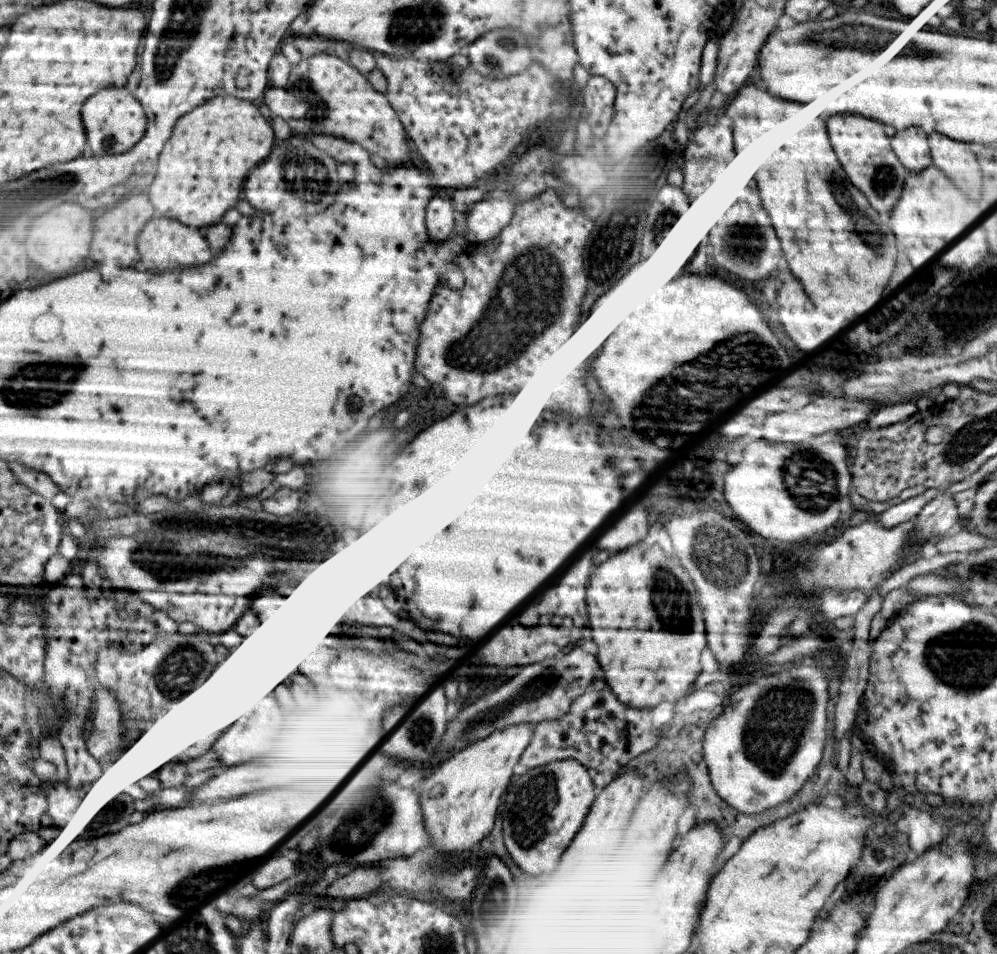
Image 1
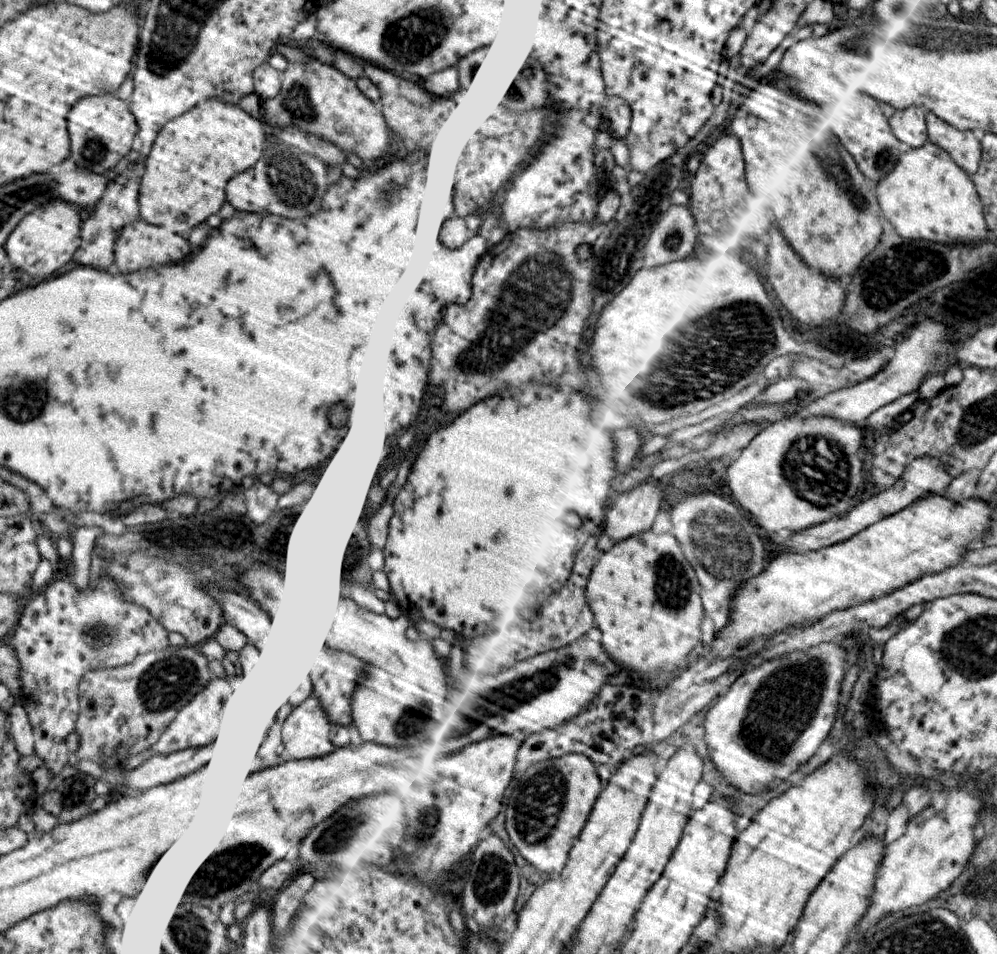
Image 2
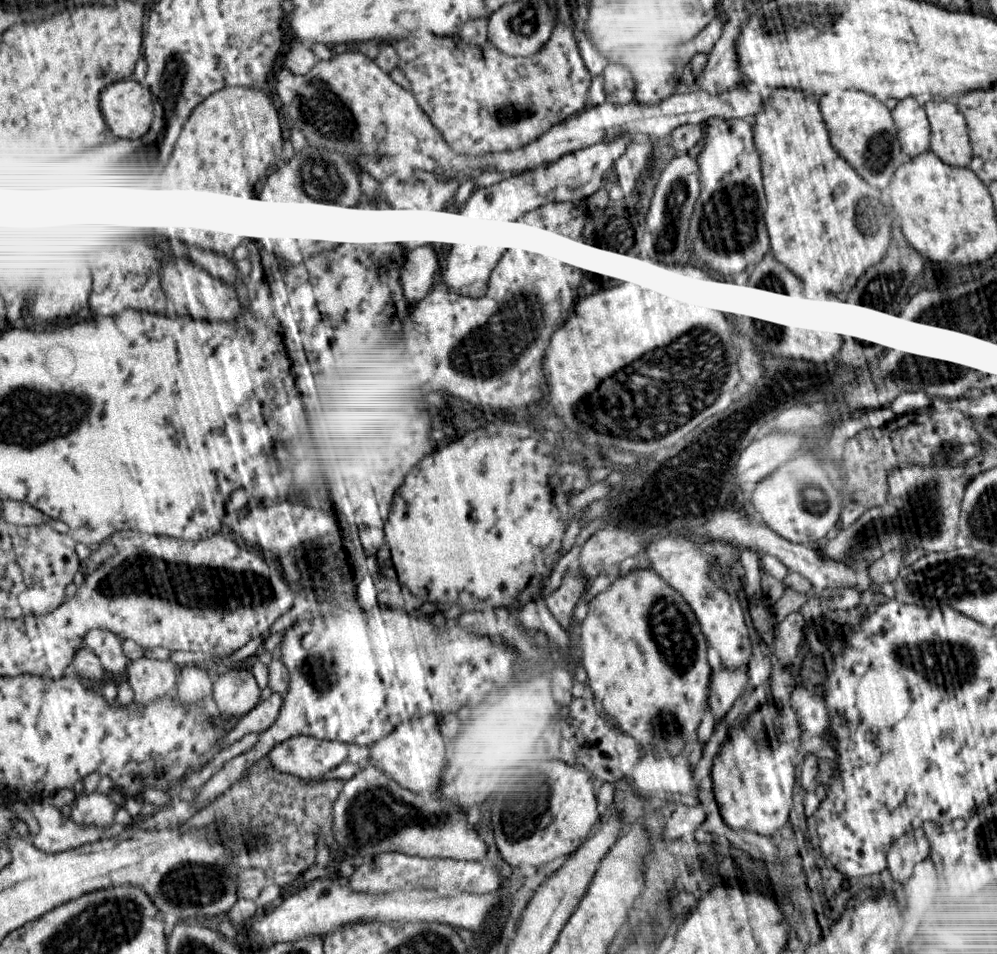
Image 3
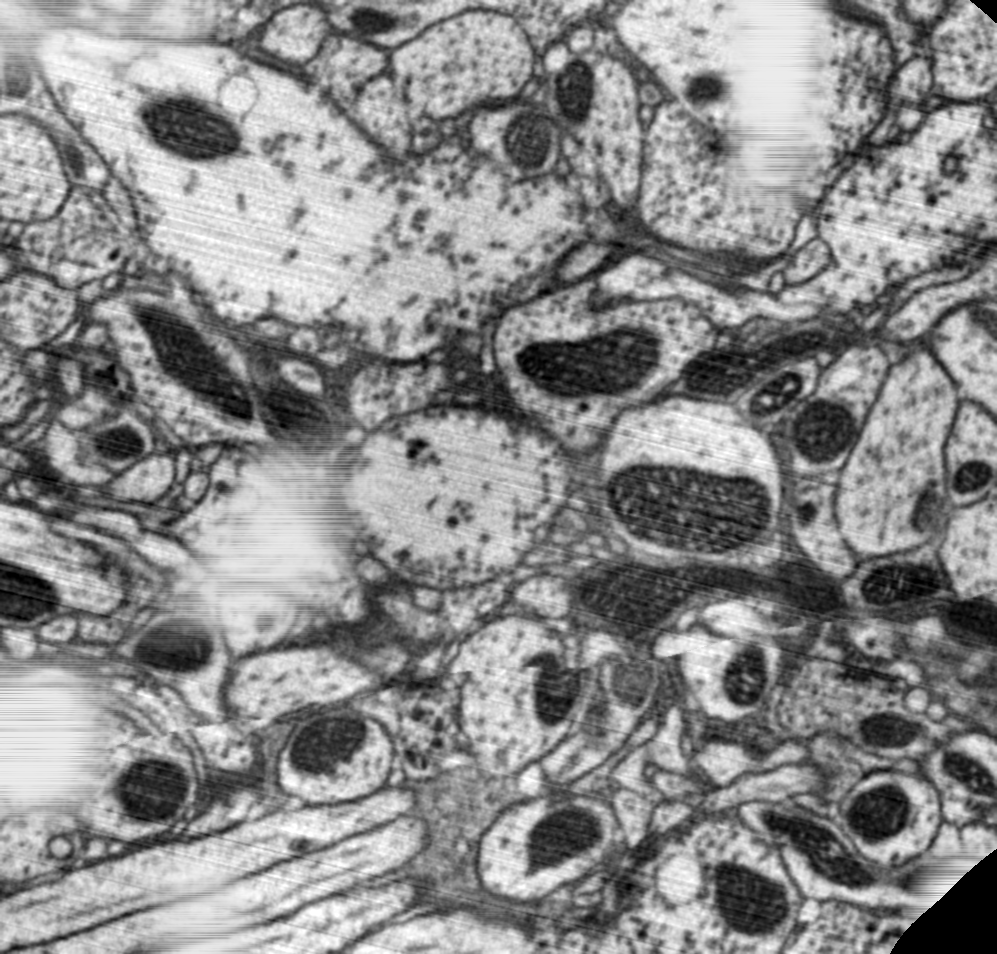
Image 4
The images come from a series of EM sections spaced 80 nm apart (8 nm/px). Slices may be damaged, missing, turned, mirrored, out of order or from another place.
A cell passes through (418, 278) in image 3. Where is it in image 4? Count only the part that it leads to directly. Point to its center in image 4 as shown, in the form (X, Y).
(584, 261)

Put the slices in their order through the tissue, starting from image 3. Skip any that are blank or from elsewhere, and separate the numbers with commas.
3, 4, 1, 2

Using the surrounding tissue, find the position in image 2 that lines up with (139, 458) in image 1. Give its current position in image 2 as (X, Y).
(122, 468)

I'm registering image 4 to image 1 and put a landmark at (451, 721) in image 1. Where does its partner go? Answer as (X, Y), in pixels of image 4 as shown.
(294, 624)

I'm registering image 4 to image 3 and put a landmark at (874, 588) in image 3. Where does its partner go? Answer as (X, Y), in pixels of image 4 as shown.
(735, 794)

